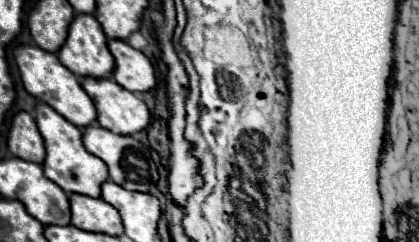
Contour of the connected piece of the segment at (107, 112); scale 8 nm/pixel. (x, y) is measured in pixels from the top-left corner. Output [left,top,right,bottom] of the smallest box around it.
[81,78,149,134]

